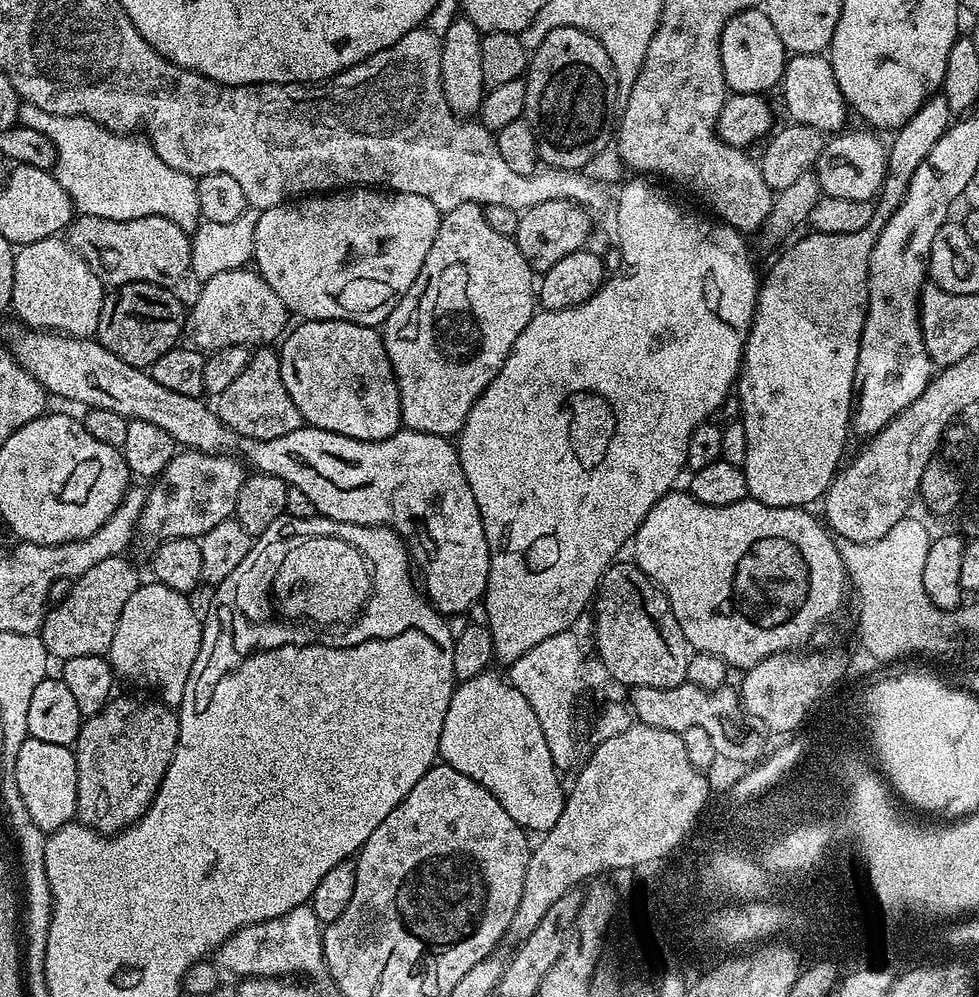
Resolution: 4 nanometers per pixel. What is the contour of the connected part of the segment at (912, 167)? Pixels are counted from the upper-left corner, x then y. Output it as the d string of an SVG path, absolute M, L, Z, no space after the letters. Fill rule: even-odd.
M937 94L919 108L913 118L910 118L910 122L897 129L896 138L889 147L887 175L883 180L883 186L880 188L880 195L875 199L870 222L865 228L865 231L870 233L873 239L882 234L882 230L885 229L891 215L902 204L902 199L904 199L906 190L909 188L910 178L913 177L919 163L922 162L922 158L930 152L931 147L938 142L938 138L945 133L951 123L952 113L949 110L949 104L942 94Z

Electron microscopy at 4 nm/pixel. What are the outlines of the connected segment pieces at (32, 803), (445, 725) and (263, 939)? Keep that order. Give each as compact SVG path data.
M29 738L18 750L17 766L14 768L19 793L26 802L35 826L45 834L57 832L64 824L76 820L78 802L78 766L76 753L67 744L38 742Z
M495 670L478 674L469 680L461 680L453 687L450 706L446 710L446 722L442 722L439 759L454 770L474 778L518 822L518 826L532 834L548 832L558 822L566 799L565 785L560 785L561 773L554 758L550 758L550 746L542 735L538 714L518 694L518 690Z
M311 906L295 908L278 918L270 918L266 922L251 924L245 928L239 928L233 936L226 938L226 942L218 949L218 964L225 973L233 972L239 978L249 976L279 976L281 978L312 978L319 972L325 971L324 962L324 934L322 922L316 916Z

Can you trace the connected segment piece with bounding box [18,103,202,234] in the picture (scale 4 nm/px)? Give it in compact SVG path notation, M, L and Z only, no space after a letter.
M26 103L20 105L18 120L23 127L38 130L54 142L54 175L62 190L70 194L77 213L111 220L161 216L170 218L174 226L189 234L201 223L197 177L166 166L147 139L136 134L111 132L88 116L55 116Z

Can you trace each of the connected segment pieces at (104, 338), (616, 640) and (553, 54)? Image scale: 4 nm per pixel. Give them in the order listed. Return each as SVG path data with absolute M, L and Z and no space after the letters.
M130 282L109 291L104 297L95 339L122 362L135 368L151 369L162 354L181 343L186 332L186 304L175 296L171 287L150 282Z
M613 562L604 571L604 577L596 588L594 597L594 633L596 632L596 652L609 672L611 679L622 683L629 689L673 688L687 681L687 664L690 657L688 640L674 618L674 610L663 592L653 584L650 577L636 567L635 563Z
M558 26L558 30L550 30L542 46L531 53L526 73L524 116L536 135L541 161L554 168L580 170L590 162L590 158L594 158L594 154L609 147L614 136L614 121L618 116L616 95L621 95L621 92L622 89L616 82L616 72L610 62L610 54L606 54L602 42L598 42L596 36L572 26Z

